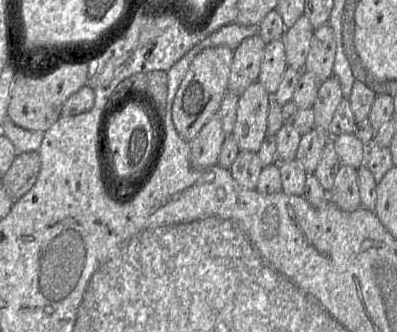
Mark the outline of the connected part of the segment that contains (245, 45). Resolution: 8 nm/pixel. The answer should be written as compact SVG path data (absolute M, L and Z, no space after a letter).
M255 34L242 40L233 50L228 91L240 95L250 84L257 81L264 48L264 41Z

